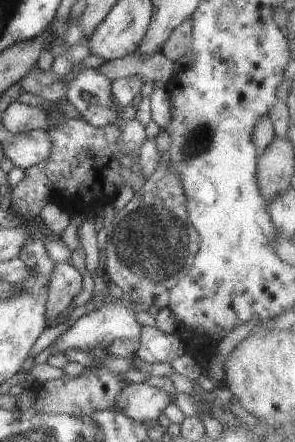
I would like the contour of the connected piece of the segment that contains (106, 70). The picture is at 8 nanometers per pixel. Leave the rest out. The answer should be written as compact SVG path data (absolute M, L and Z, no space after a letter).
M134 51L119 59L105 61L94 70L109 81L128 75L139 75L144 81L152 81L155 85L164 86L173 76L173 62L162 56L160 52L141 56L139 52Z

